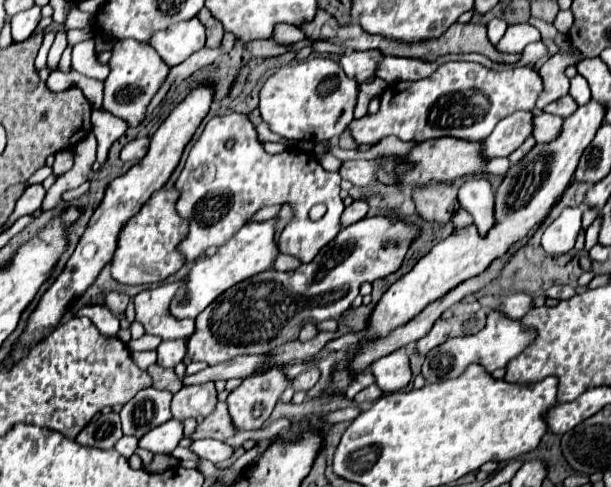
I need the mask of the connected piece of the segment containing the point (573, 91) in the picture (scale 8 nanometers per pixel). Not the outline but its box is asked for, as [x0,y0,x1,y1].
[568,76,592,106]

